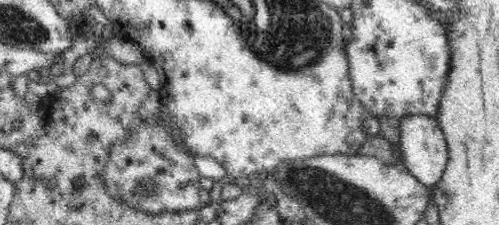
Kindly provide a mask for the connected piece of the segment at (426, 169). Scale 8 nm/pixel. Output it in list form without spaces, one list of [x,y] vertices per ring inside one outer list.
[[[407,115],[400,119],[401,160],[407,170],[424,186],[432,187],[440,183],[444,177],[449,159],[449,150],[444,131],[433,117],[422,115]]]

